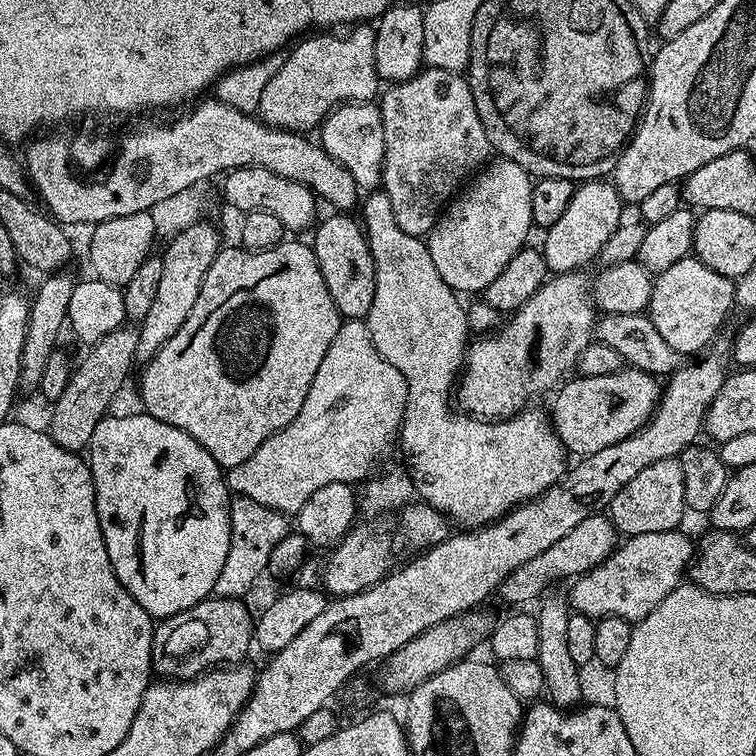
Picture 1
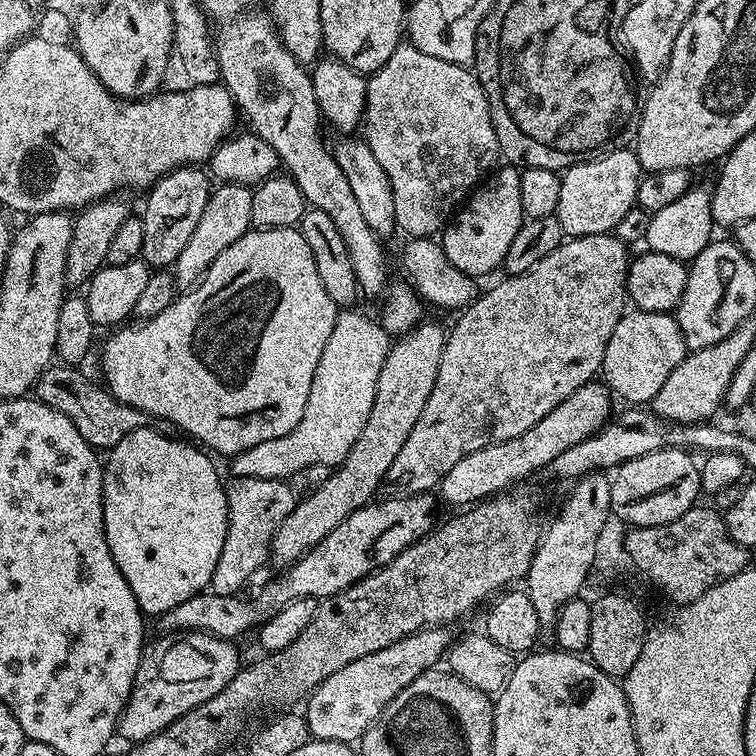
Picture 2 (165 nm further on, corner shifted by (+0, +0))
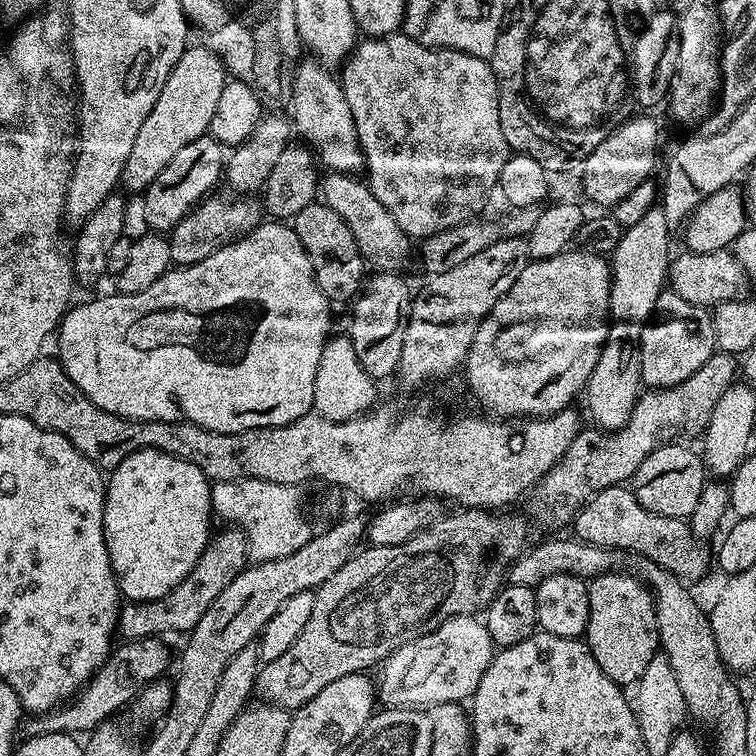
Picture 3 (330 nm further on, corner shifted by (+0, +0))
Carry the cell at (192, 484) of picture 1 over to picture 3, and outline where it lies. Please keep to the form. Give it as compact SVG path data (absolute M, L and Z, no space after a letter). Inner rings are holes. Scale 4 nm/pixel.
M143 448L111 469L104 494L104 541L121 597L135 602L157 600L170 594L170 590L174 590L174 586L178 586L199 562L213 531L212 520L212 484L198 466L153 448Z

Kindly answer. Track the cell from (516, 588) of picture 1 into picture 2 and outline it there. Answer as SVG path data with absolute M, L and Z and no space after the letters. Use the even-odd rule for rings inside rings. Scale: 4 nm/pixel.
M444 626L419 628L414 634L378 650L374 654L366 654L366 658L358 658L350 662L350 666L342 666L335 674L330 674L307 697L308 709L302 715L308 722L308 734L311 739L326 742L342 742L352 744L359 741L365 730L380 717L380 711L414 678L423 672L431 672L436 664L445 659L446 653L454 643L454 636Z

